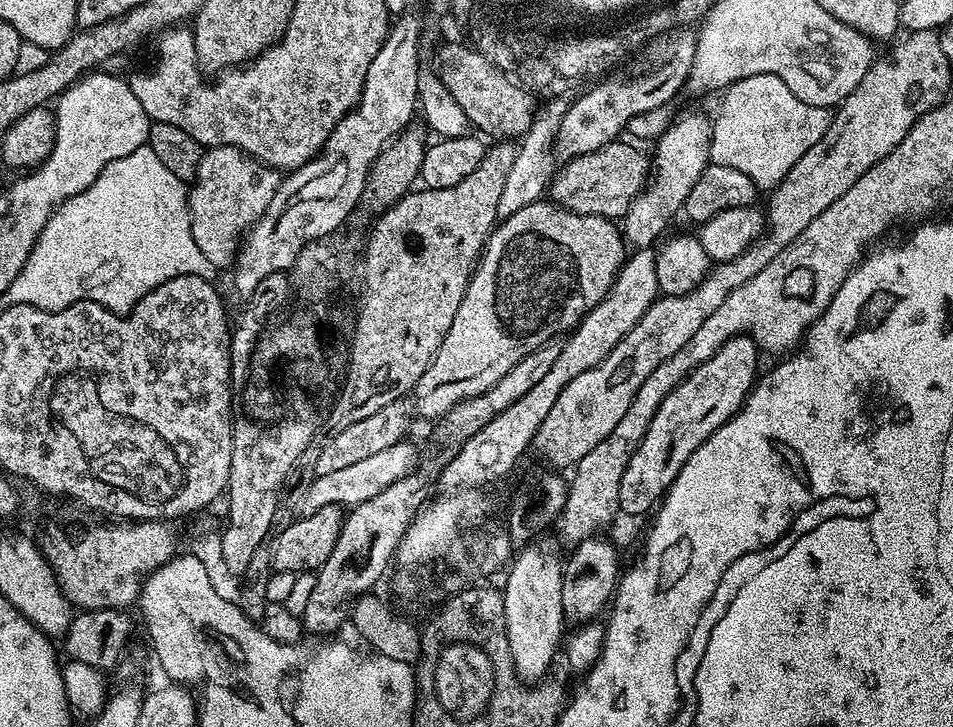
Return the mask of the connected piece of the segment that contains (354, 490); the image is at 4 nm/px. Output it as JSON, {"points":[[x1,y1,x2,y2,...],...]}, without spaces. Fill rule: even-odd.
{"points":[[401,442,373,454,370,458,362,458,362,462,354,462,343,470,334,470,331,474,316,476,310,482,310,486,301,496,295,497,297,513,300,516,312,516,323,508,337,506,355,506,374,498,376,494,382,494,386,486,398,482,398,478,407,476,417,467,416,448,409,442]]}

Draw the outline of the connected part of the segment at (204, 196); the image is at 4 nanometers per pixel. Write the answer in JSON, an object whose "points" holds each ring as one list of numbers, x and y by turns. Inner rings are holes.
{"points":[[215,145,205,151,189,187,188,208,194,242,213,269,229,269,235,263,240,241,265,213,281,179,279,169,261,163,238,147]]}

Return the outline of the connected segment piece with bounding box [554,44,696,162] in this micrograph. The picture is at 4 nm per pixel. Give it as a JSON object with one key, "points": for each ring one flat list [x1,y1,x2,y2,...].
{"points":[[676,44,672,48,672,60,661,59,653,68,645,70,641,76,628,76,625,80,601,79,585,96,567,105,561,119,554,143,554,152,561,161,573,160,587,152,598,150,602,146,613,143,619,132,627,129,630,118,638,114,646,114,655,108,671,105,679,88,683,89,688,81,688,71,694,62,694,50,688,44]]}

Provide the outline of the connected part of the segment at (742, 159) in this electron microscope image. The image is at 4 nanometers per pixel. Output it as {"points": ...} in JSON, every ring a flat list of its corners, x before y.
{"points":[[754,74,750,78,742,78,730,85,723,96,720,113,715,114,712,121,711,163,742,170,760,190,771,190,780,184,790,166,794,166,794,162,798,162,798,158,802,158,802,154,806,154,806,150,810,150,810,146,814,146,814,142,818,142,828,129,829,109,800,100,794,90,774,74]]}

